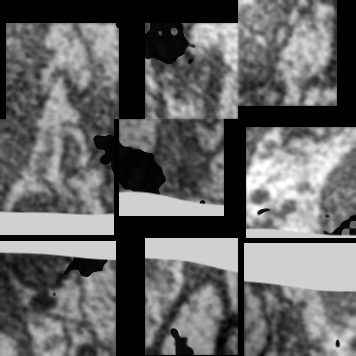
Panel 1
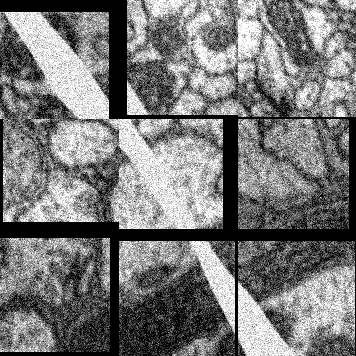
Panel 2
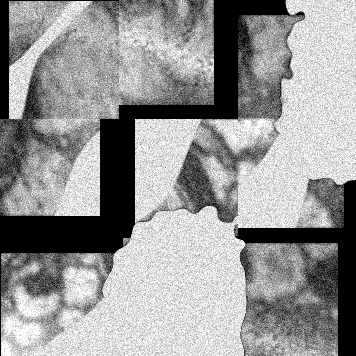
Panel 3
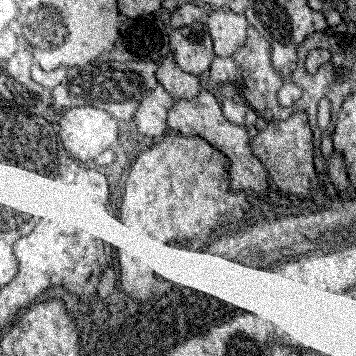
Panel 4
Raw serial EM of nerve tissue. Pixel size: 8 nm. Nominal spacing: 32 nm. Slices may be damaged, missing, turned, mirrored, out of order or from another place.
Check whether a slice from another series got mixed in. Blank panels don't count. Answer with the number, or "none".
1

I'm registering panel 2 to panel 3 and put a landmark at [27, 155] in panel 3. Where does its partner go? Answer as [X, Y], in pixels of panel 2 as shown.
[49, 185]

